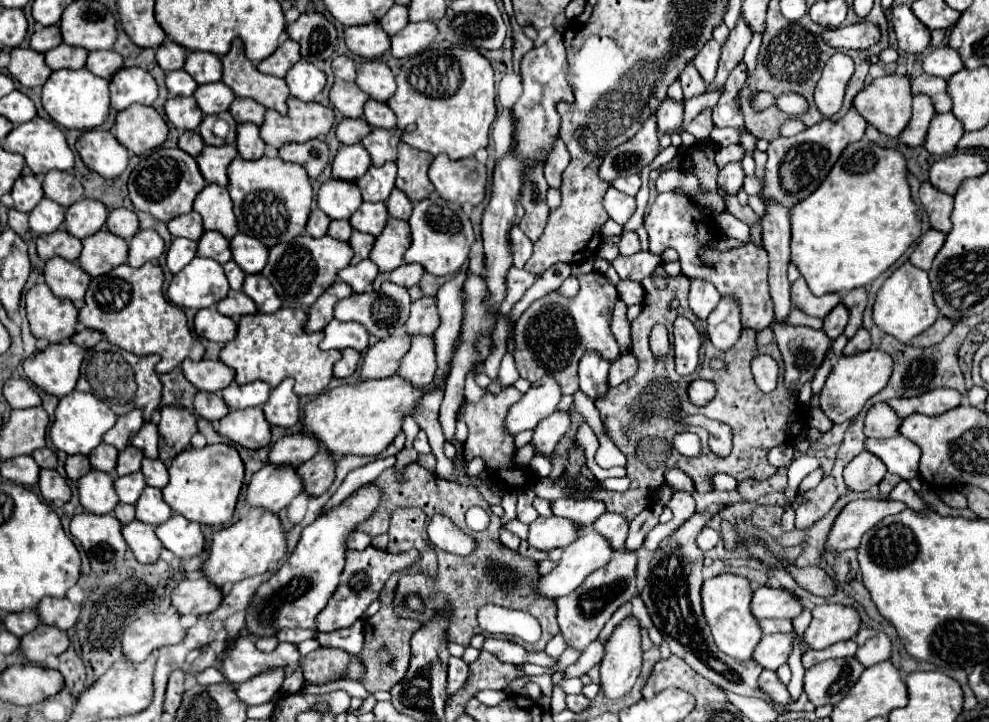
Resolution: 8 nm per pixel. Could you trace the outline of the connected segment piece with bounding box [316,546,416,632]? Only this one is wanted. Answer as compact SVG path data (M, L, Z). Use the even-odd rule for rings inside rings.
M368 546L364 550L348 550L346 554L346 568L342 572L340 584L334 592L334 596L330 598L330 602L326 604L326 608L318 614L316 618L316 628L320 632L334 632L340 628L348 628L354 622L358 622L364 612L368 610L368 606L372 604L372 600L378 598L384 582L390 578L392 572L400 570L402 566L408 566L416 560L416 552L406 552L406 554L390 554L386 550L378 550L374 546Z

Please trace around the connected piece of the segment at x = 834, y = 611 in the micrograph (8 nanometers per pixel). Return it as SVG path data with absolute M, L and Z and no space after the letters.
M822 604L812 610L812 622L806 630L806 642L810 648L820 650L836 642L850 640L858 634L860 614L852 606Z

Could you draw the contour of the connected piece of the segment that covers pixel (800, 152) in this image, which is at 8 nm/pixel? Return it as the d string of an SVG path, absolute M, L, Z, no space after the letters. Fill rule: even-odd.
M852 106L848 114L838 122L824 120L812 128L806 128L798 136L776 138L768 146L768 162L764 168L764 178L746 176L744 190L748 195L772 200L792 210L798 202L808 198L808 194L812 194L820 186L820 182L828 176L830 168L836 164L836 158L840 156L844 146L860 140L864 136L866 126L868 122L864 120L864 116Z

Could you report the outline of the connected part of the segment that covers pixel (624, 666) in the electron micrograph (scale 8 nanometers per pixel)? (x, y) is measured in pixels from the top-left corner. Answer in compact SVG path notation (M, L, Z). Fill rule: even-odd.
M628 614L606 642L606 654L600 662L600 688L608 698L620 698L632 690L642 666L642 636L640 622Z

